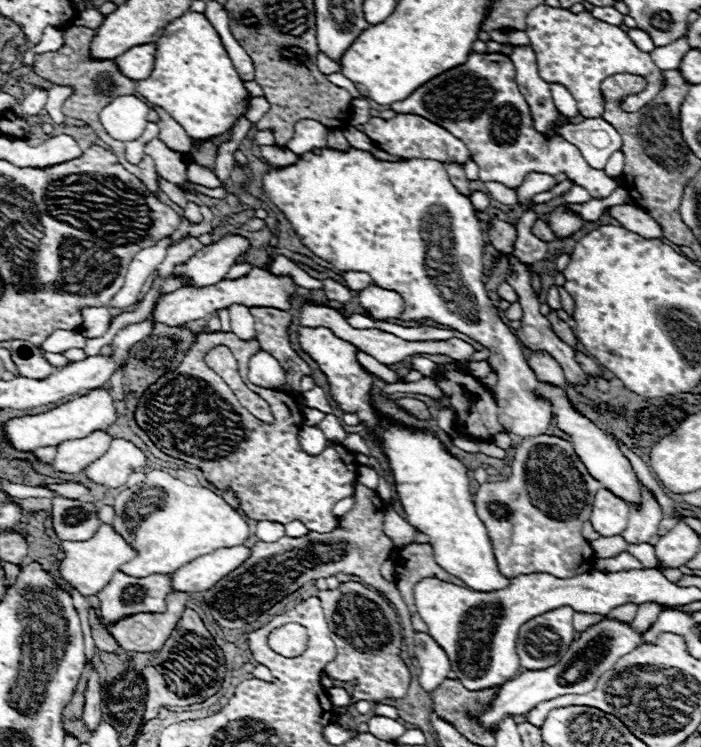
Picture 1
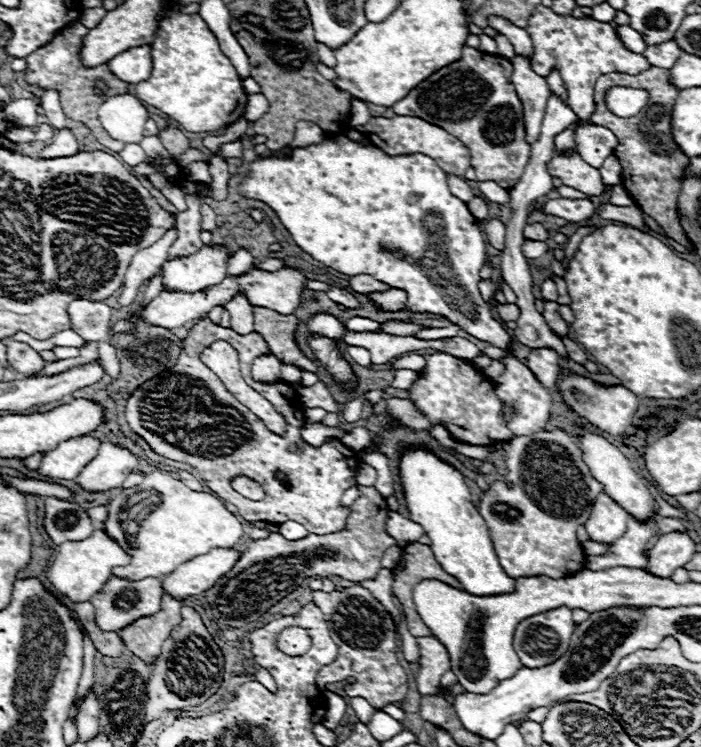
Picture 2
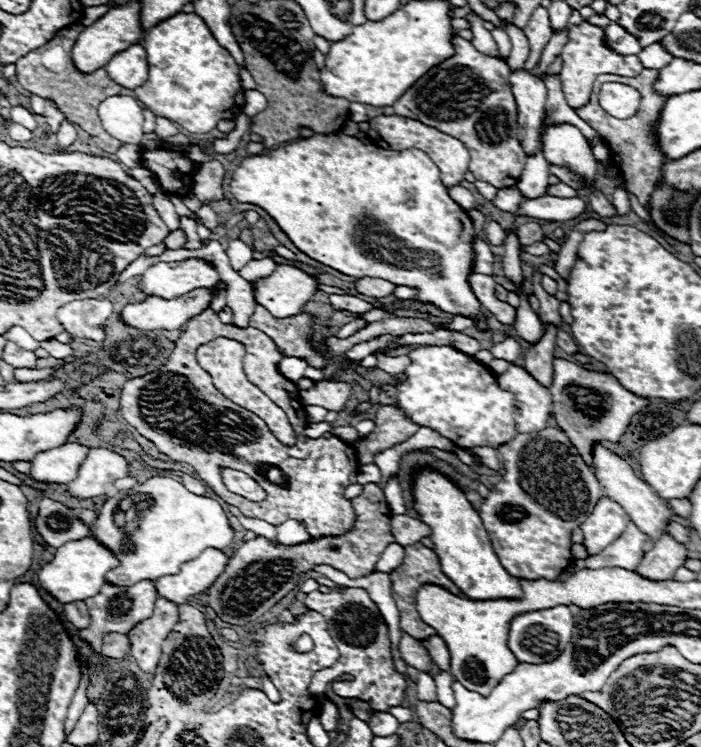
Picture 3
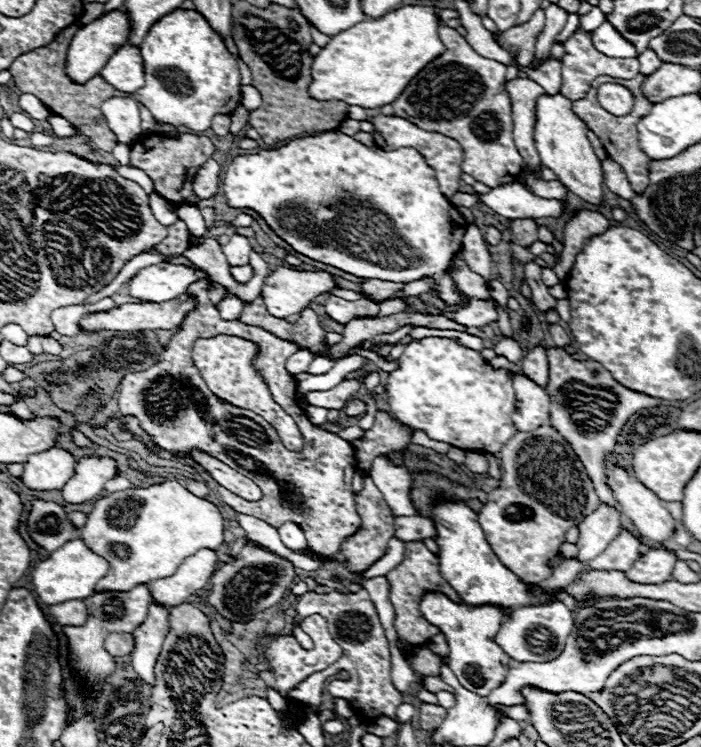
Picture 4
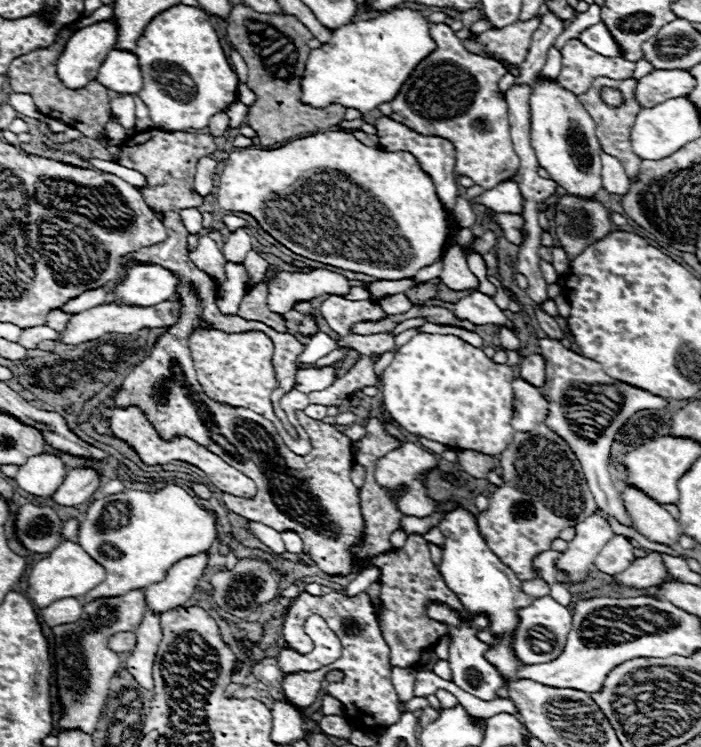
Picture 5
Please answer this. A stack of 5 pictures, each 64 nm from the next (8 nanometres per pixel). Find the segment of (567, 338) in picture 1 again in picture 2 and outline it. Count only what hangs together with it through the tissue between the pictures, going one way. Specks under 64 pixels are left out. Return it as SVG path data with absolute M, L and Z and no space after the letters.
M542 298L542 302L544 302L544 320L548 322L548 326L556 332L556 334L568 334L568 324L560 318L560 314L558 314L558 302L550 302L550 300L544 300Z

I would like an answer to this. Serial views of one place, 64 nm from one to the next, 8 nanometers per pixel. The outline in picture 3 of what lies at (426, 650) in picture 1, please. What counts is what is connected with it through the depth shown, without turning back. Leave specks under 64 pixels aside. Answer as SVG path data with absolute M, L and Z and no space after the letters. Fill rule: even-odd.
M438 634L432 636L432 638L422 640L422 646L428 650L430 658L438 664L440 670L448 670L450 668L450 652L448 652L448 646L446 646L446 642ZM420 672L418 680L416 680L416 690L418 690L418 700L436 700L436 684L434 684L434 678L428 676L426 672Z

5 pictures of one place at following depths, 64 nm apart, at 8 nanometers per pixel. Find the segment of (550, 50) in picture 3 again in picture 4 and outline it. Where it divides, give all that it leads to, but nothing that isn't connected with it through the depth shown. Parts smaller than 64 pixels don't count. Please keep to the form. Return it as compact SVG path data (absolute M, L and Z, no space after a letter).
M569 15L562 32L556 36L554 44L562 44L574 33L579 25L579 15Z

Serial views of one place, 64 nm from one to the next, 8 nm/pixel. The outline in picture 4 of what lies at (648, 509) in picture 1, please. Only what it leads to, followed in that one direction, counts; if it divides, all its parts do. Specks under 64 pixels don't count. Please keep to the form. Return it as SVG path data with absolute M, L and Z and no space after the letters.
M620 532L614 538L614 542L606 546L606 550L602 554L598 554L594 560L588 562L588 566L594 568L594 570L620 570L620 572L626 572L640 558L638 548L640 548L640 544L632 534Z

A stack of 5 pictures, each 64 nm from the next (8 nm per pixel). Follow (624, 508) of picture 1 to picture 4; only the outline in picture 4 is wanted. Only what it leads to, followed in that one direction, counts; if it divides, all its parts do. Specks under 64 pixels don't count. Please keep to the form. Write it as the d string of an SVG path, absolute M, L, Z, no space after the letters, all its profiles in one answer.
M600 504L598 510L594 510L584 522L578 526L578 554L574 560L588 562L602 554L602 550L620 534L620 514L616 508L610 508L606 504Z

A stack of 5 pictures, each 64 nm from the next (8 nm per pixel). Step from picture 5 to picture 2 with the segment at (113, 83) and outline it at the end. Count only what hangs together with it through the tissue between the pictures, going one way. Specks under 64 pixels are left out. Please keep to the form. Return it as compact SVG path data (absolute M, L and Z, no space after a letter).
M136 46L130 48L118 56L114 56L108 62L108 68L112 70L112 74L116 74L116 78L128 82L128 84L138 84L142 80L146 80L152 72L152 58L150 58L150 46Z

